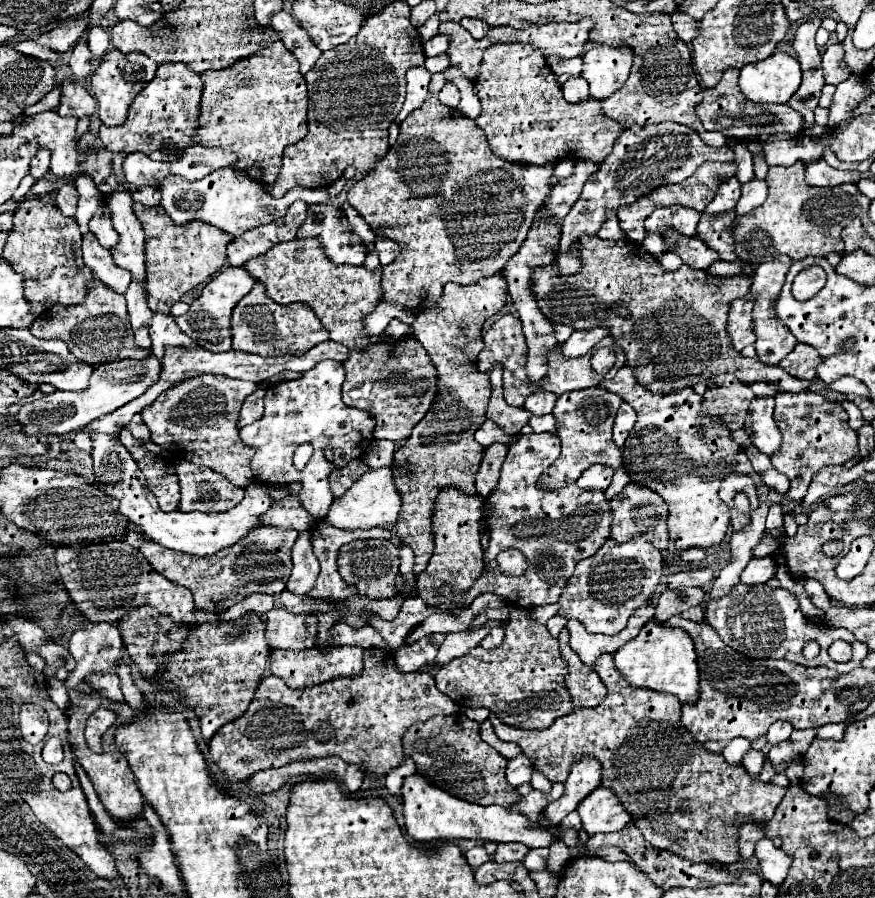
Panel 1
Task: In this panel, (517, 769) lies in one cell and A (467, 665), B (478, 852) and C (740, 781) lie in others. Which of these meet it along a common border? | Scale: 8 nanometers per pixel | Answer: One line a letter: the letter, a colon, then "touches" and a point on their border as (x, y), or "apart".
A: apart
B: apart
C: touches (528, 759)

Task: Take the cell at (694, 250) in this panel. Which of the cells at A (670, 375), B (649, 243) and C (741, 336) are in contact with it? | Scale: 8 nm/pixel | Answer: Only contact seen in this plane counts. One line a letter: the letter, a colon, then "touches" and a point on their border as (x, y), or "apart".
A: touches (693, 268)
B: touches (665, 243)
C: apart

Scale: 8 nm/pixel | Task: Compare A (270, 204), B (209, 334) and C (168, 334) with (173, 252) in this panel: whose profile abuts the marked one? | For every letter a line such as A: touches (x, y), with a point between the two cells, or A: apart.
A: touches (194, 220)
B: touches (217, 271)
C: touches (161, 313)

